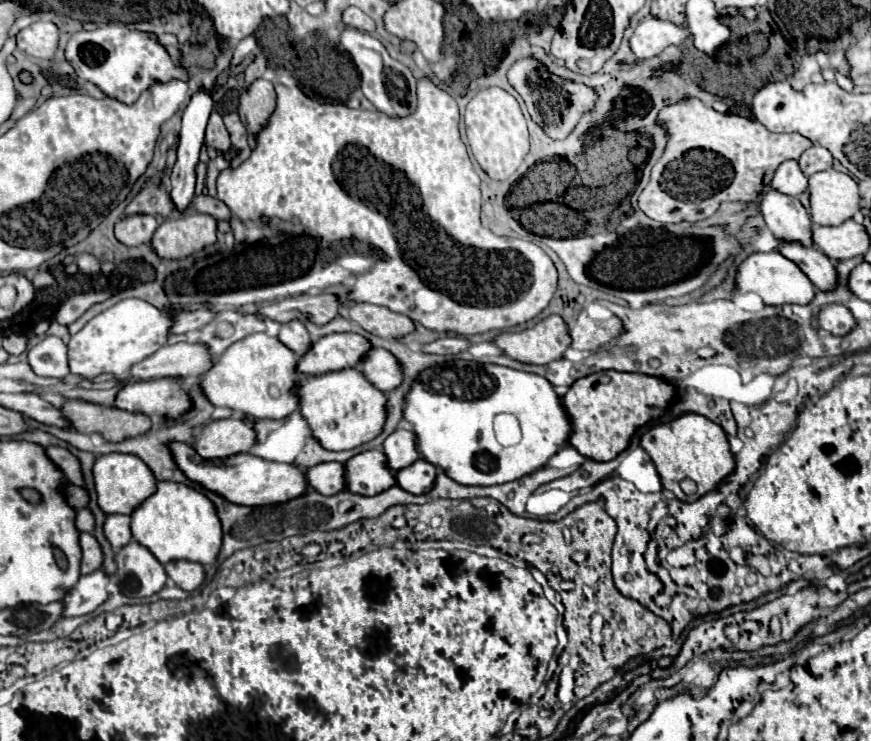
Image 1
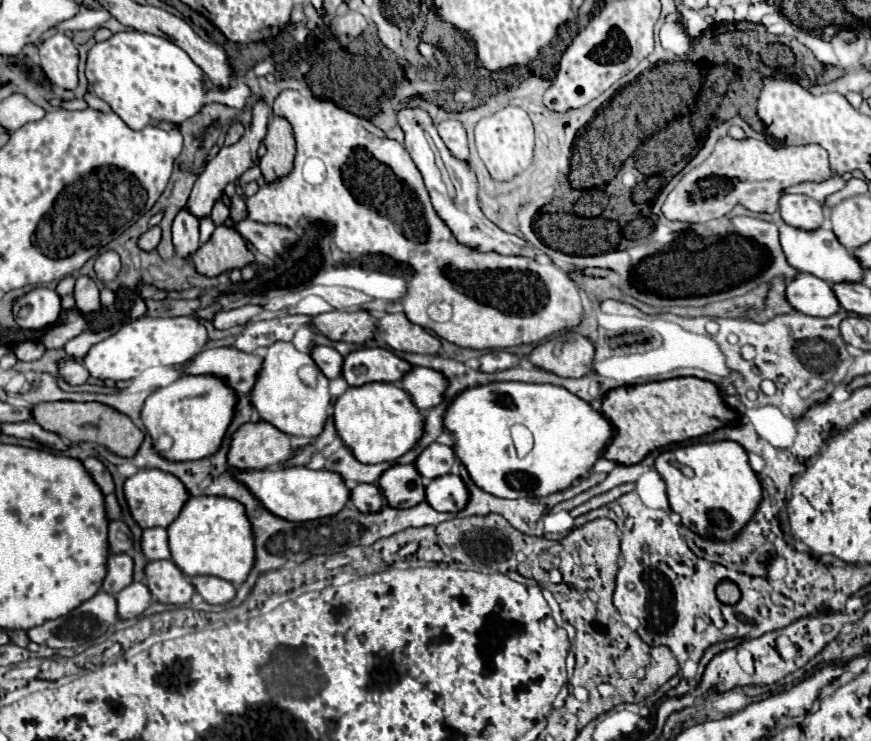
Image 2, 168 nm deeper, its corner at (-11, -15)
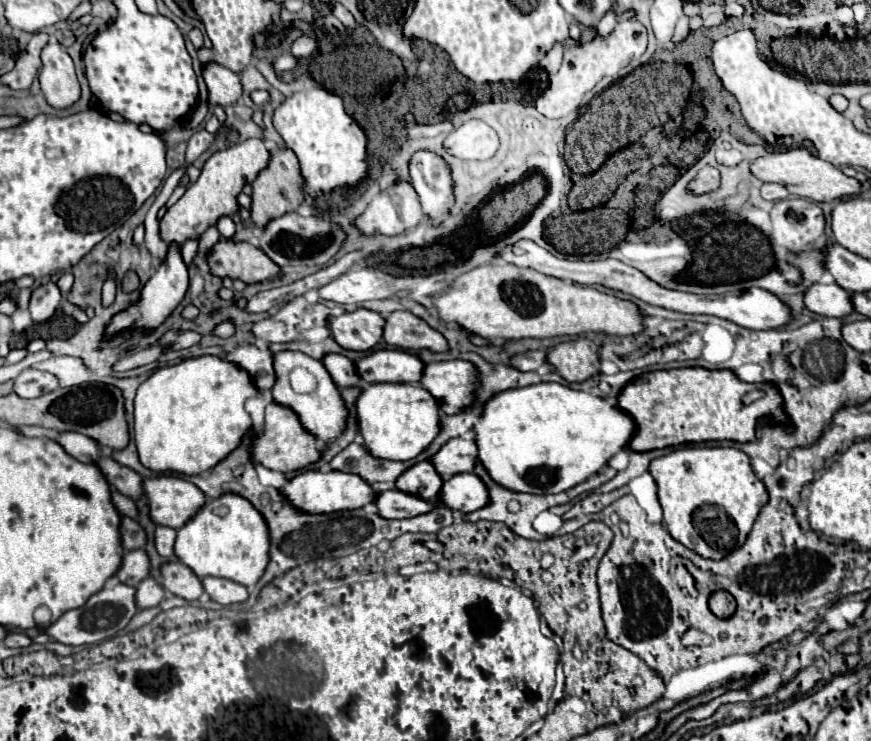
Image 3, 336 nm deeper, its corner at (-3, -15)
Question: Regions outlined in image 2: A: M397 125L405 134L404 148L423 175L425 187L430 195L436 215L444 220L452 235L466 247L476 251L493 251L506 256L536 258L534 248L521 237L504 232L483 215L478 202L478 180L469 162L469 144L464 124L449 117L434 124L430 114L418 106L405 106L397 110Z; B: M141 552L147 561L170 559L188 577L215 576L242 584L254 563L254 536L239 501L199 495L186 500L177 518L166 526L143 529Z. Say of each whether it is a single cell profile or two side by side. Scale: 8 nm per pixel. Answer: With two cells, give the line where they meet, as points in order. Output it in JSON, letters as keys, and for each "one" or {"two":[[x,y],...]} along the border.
{"A":{"two":[[436,125],[438,135],[446,148],[455,157],[469,165]]},"B":{"two":[[166,528],[167,543],[170,558]]}}

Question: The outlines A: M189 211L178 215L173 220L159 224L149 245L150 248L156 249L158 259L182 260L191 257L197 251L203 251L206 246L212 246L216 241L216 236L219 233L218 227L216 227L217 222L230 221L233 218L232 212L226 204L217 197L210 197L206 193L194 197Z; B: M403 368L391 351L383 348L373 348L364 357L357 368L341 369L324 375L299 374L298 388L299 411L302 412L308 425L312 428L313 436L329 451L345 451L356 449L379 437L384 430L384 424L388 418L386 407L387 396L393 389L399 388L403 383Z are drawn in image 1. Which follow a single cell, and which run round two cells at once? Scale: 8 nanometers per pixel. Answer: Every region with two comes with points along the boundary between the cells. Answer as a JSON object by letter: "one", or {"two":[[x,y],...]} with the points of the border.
{"A":{"two":[[190,211],[205,212],[217,221]]},"B":{"two":[[356,368],[372,383],[387,395]]}}

